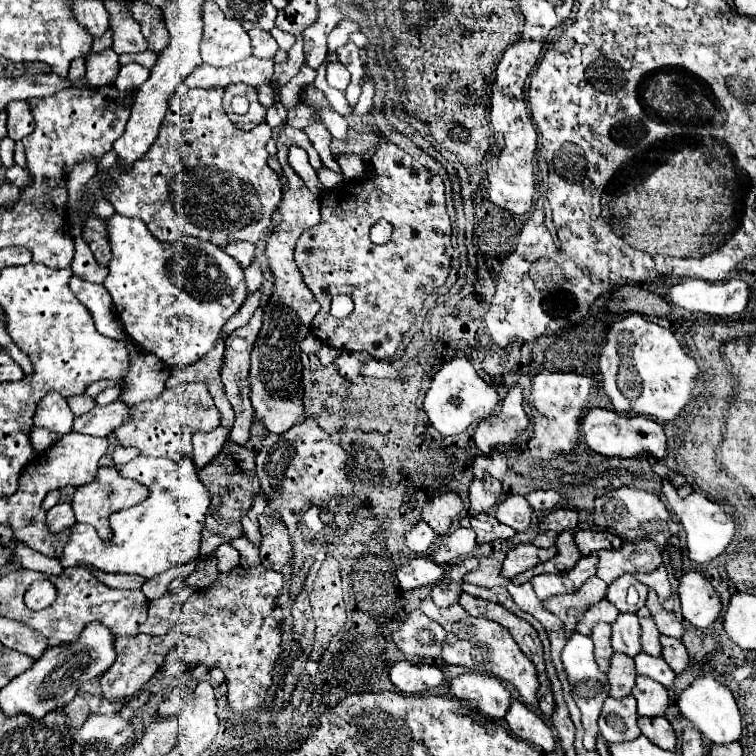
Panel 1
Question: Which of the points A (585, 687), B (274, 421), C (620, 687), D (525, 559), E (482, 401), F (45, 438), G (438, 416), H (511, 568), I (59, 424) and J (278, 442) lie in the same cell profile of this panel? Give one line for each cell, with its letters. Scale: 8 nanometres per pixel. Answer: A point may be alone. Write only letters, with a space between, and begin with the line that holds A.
A
B
C
D H
E G
F
I
J

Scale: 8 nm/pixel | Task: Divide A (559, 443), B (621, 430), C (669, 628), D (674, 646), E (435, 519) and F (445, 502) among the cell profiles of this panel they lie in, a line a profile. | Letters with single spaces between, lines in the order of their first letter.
A
B
C
D
E F

